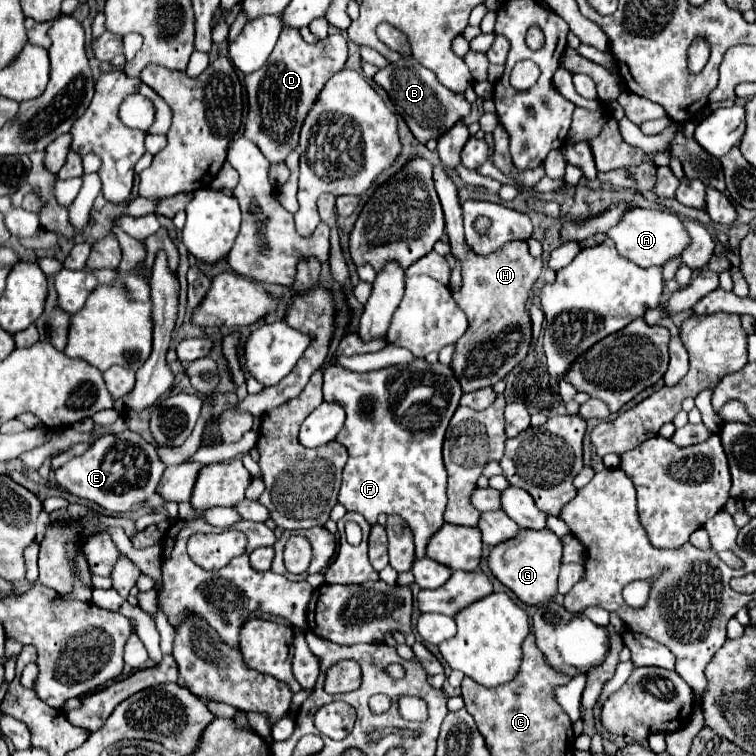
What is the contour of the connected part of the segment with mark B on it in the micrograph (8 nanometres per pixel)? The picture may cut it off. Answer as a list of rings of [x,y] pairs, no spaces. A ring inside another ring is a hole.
[[[404,57],[398,63],[390,63],[386,69],[380,69],[374,75],[374,81],[386,89],[390,95],[396,111],[404,117],[406,125],[414,133],[420,143],[428,143],[430,139],[438,139],[446,131],[450,131],[458,121],[470,115],[470,105],[466,103],[464,95],[452,93],[444,85],[438,83],[432,71],[418,65],[414,59]]]

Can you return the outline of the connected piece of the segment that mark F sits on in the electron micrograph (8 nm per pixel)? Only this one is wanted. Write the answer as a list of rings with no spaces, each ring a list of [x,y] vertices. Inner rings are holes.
[[[414,359],[414,363],[410,365],[394,365],[390,369],[372,373],[356,373],[344,367],[330,367],[324,371],[324,401],[336,401],[346,411],[346,423],[336,435],[336,441],[340,441],[348,449],[350,459],[344,467],[344,481],[338,493],[338,503],[344,505],[348,511],[358,511],[360,515],[364,515],[368,523],[376,523],[376,517],[380,513],[396,513],[404,517],[414,533],[418,559],[426,555],[428,537],[436,533],[444,523],[442,513],[446,509],[448,473],[442,461],[442,441],[450,417],[458,407],[460,395],[462,389],[458,381],[454,381],[450,367],[440,363],[428,365],[424,359]],[[418,385],[436,385],[436,391],[432,397],[420,401],[410,393]]]

